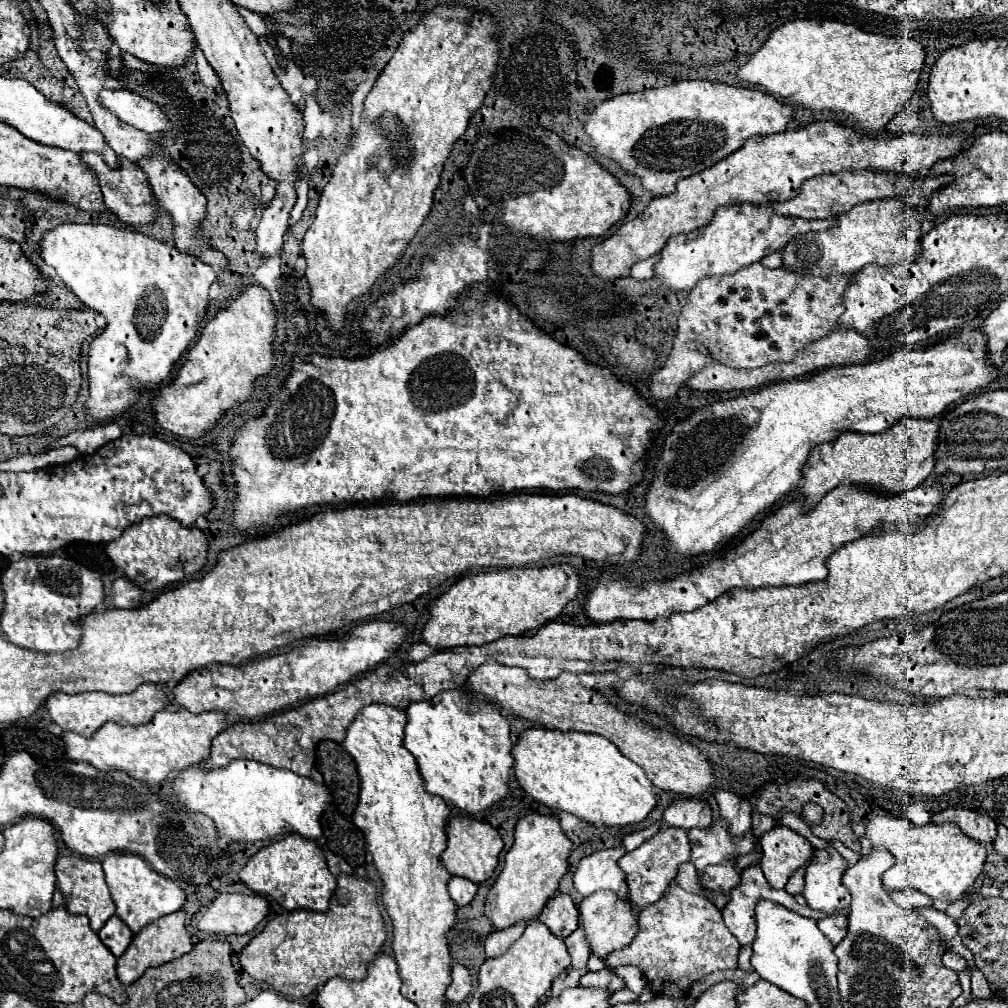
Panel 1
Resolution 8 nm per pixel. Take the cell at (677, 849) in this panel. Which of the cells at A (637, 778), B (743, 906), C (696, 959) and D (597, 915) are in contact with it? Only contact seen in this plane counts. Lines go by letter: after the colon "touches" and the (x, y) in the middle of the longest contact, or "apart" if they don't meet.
A: apart
B: apart
C: touches (657, 900)
D: touches (631, 906)

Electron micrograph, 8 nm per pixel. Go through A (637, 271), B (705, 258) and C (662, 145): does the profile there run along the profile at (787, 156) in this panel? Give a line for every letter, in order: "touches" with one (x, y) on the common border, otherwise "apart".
A: touches (640, 261)
B: touches (711, 219)
C: touches (719, 161)

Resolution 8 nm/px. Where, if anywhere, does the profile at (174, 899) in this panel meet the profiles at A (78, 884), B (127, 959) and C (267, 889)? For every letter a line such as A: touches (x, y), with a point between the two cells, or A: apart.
A: touches (107, 886)
B: touches (157, 919)
C: apart

